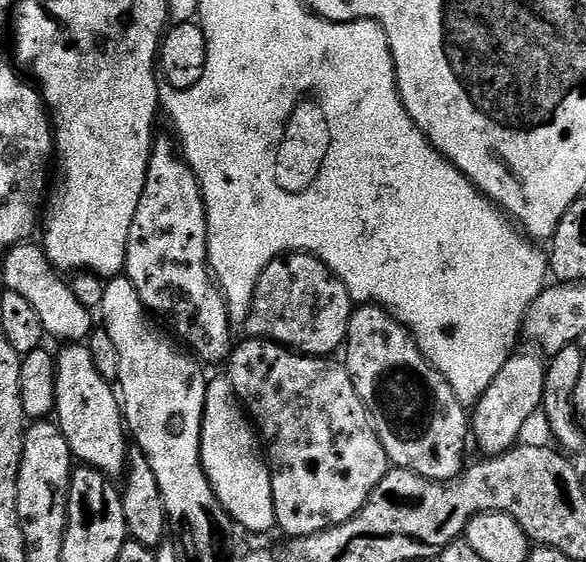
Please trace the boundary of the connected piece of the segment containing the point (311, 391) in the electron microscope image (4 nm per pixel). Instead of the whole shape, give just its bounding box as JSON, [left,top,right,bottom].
[226,339,390,539]

